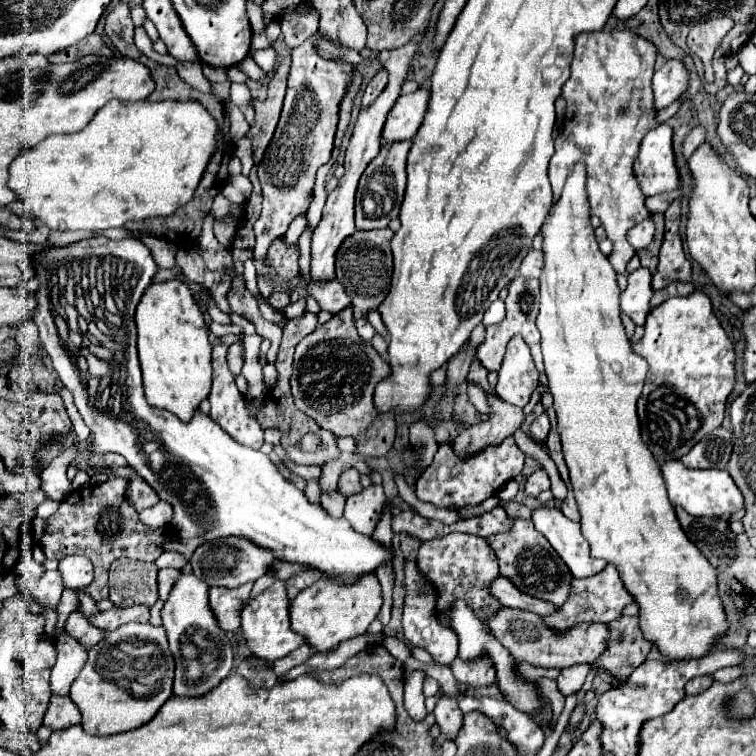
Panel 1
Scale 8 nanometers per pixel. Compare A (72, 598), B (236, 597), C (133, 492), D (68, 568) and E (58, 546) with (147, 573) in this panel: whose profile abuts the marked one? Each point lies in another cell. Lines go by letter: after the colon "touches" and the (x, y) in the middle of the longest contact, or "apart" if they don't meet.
A: apart
B: apart
C: apart
D: apart
E: touches (126, 558)

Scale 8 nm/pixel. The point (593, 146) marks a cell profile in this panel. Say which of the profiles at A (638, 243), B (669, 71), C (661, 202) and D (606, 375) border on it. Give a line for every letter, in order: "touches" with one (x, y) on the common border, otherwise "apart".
A: touches (630, 229)
B: touches (653, 90)
C: touches (646, 205)
D: touches (585, 185)

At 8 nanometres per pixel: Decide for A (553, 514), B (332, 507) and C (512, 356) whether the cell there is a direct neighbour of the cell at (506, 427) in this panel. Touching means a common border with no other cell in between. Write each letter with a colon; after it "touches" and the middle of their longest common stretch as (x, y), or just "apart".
A: apart
B: apart
C: touches (508, 402)

